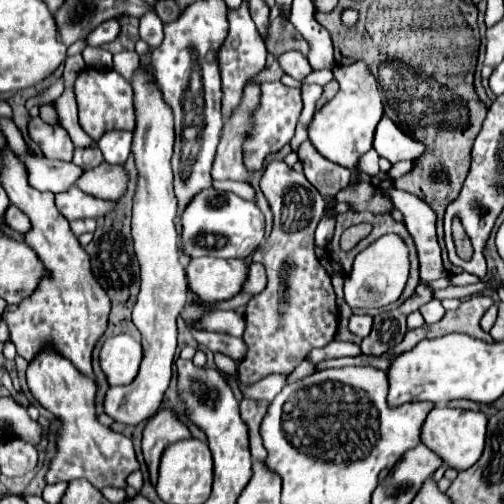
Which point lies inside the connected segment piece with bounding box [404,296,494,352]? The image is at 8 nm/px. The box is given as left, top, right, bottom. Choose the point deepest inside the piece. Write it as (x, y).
(465, 319)

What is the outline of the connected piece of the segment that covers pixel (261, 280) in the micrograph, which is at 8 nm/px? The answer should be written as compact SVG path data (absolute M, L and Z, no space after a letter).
M250 264L250 272L244 284L244 292L260 294L266 288L266 270L264 264Z

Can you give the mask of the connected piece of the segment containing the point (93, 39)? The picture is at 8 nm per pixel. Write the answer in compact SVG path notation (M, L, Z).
M116 18L102 22L100 26L96 26L88 38L86 38L86 46L102 46L108 44L110 40L114 40L120 34L120 22Z

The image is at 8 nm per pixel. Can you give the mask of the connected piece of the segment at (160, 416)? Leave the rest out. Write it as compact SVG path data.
M162 408L154 416L154 420L146 424L144 438L142 438L142 452L150 470L152 484L158 478L158 464L160 464L162 450L168 444L174 444L174 440L184 440L184 438L190 438L190 430L186 422L172 408Z

